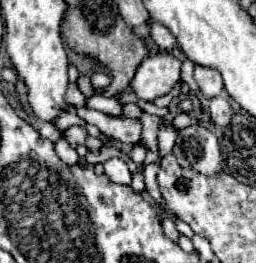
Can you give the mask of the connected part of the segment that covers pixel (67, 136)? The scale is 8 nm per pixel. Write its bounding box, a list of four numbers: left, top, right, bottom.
[63,127,87,147]

